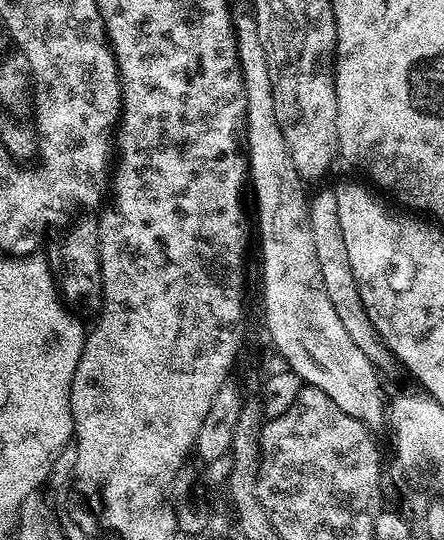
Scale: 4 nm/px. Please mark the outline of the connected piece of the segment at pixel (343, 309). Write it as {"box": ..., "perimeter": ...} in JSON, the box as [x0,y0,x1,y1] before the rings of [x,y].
{"box":[310,188,400,375],"perimeter":[[[327,188],[310,198],[310,223],[316,261],[320,264],[320,277],[324,280],[324,292],[328,292],[332,308],[336,308],[336,316],[340,316],[349,338],[355,342],[356,348],[360,348],[360,352],[364,352],[364,356],[368,356],[379,375],[396,373],[400,370],[398,358],[375,332],[372,320],[368,320],[368,312],[364,312],[364,300],[360,300],[360,288],[356,288],[356,276],[352,276],[352,263],[348,261],[348,247],[344,245],[344,228],[340,228],[340,211],[333,189]]]}

